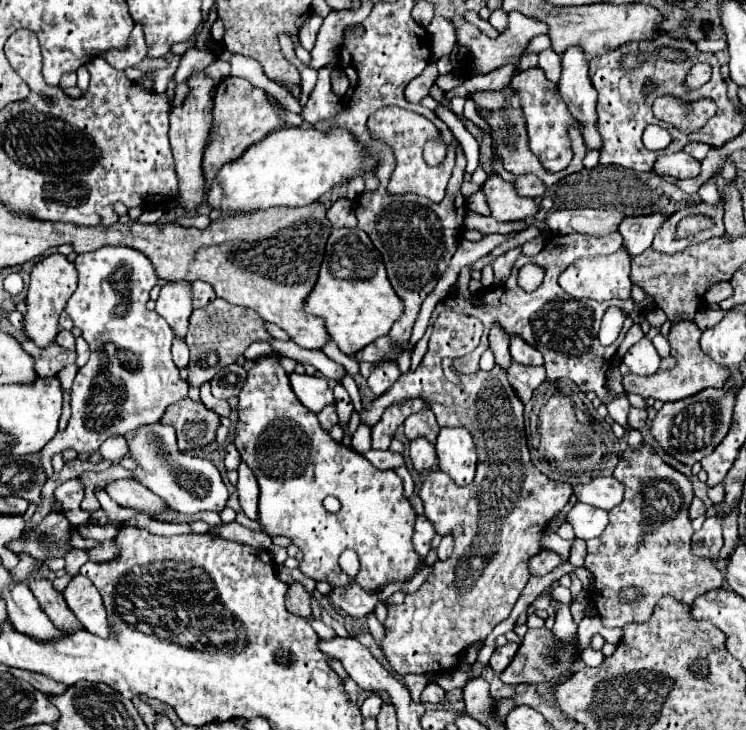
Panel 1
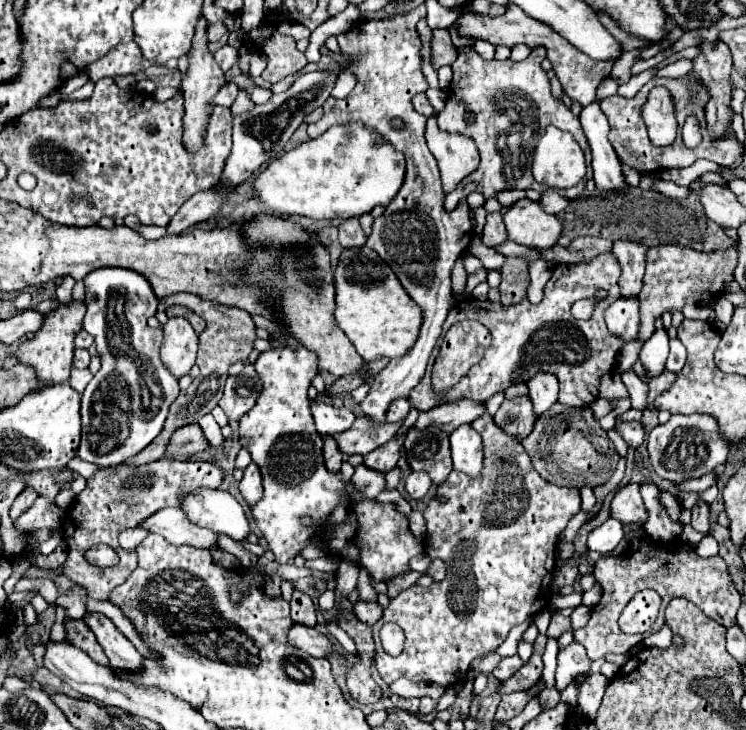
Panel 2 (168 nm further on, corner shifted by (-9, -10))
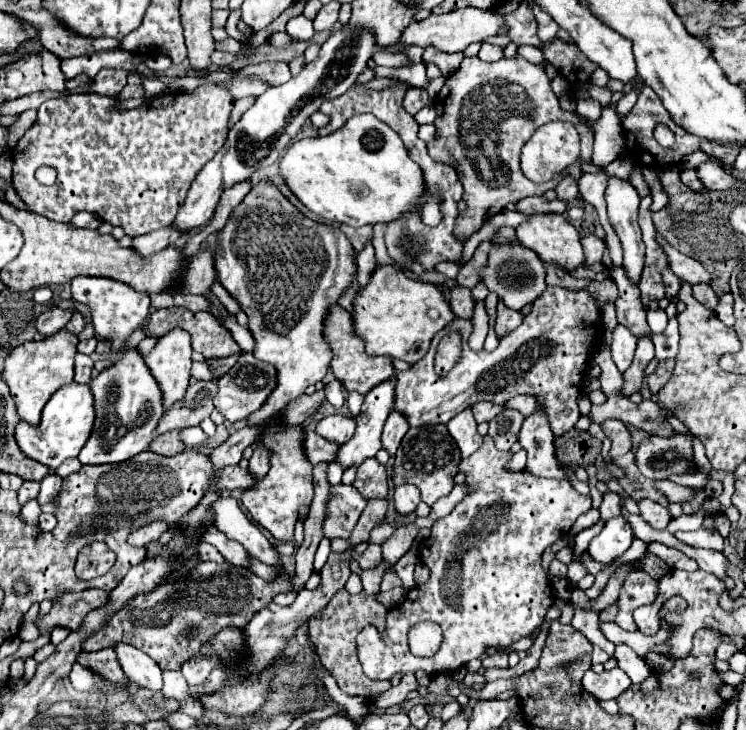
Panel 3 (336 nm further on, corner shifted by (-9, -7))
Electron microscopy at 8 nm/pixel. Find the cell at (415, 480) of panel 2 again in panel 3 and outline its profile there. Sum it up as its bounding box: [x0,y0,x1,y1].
[394,484,420,514]

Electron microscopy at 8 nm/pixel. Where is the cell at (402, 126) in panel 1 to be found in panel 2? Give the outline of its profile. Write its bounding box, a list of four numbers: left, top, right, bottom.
[437,47,593,211]

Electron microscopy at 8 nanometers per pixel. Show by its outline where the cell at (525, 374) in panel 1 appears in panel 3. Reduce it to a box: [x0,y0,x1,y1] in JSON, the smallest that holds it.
[488,408,524,450]

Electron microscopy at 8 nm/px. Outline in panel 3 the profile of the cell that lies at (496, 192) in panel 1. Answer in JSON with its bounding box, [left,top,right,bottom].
[516,214,584,270]

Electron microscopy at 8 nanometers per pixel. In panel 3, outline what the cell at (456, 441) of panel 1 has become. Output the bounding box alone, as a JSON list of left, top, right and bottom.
[446,408,482,458]

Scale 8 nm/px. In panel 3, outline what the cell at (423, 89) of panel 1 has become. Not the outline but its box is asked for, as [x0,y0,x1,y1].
[404,88,430,116]

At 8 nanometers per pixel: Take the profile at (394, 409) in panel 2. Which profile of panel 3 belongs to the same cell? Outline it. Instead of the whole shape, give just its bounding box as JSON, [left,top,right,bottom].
[382,412,410,454]

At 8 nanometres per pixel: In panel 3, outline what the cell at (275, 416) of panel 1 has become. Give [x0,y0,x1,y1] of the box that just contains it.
[216,182,356,542]

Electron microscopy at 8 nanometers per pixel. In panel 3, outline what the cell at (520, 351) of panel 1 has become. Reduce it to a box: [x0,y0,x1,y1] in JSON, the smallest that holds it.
[518,404,569,481]

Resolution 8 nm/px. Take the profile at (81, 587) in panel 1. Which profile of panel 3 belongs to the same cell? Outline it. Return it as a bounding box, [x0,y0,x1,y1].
[114,642,162,690]

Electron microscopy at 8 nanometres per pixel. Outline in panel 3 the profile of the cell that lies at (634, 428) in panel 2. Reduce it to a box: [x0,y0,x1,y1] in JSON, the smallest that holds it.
[602,418,632,458]

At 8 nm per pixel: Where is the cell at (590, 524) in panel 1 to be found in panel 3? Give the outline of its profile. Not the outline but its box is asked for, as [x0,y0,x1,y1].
[588,516,634,564]

